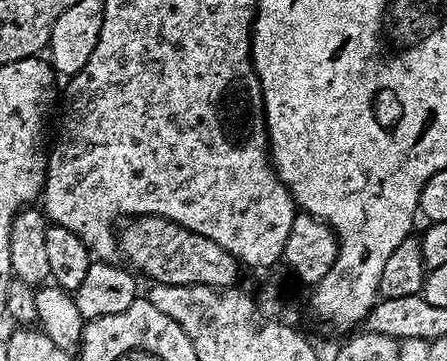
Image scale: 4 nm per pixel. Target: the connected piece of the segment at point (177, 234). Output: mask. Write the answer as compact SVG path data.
M141 216L130 221L127 229L120 231L117 244L123 252L144 272L152 276L151 280L158 284L180 284L181 286L206 286L231 290L239 280L241 265L239 259L229 250L217 246L209 238L191 232L164 216Z

